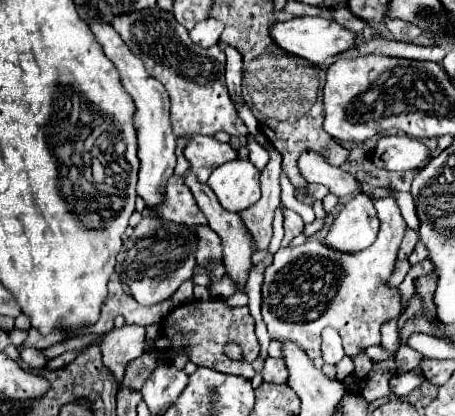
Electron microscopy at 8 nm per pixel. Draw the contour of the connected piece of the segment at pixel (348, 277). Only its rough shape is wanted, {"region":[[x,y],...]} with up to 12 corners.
{"region":[[395,197],[357,255],[319,239],[279,249],[263,317],[311,359],[333,327],[347,355],[399,315],[387,287],[407,229]]}

